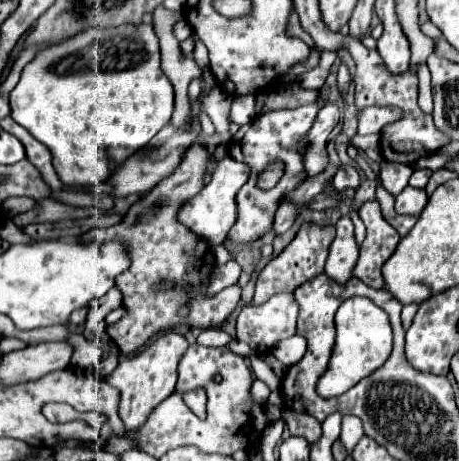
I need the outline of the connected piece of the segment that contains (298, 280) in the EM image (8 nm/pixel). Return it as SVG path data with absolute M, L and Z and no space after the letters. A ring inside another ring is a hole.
M303 225L297 237L283 249L281 255L271 259L267 267L261 271L255 287L255 297L253 303L263 303L275 293L293 293L299 285L309 281L311 277L319 275L325 267L327 259L327 245L335 237L335 227L317 227L317 225Z

